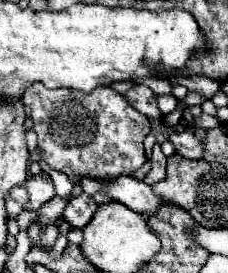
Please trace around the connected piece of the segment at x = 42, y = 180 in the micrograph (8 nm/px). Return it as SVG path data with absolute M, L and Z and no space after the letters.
M48 173L30 177L26 181L26 191L28 191L28 209L32 209L32 211L38 211L48 199L52 199L56 195L54 183Z

